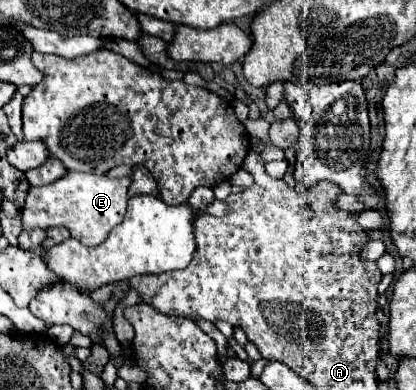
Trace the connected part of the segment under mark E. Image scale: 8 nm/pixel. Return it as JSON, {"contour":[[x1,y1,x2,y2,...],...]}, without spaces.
{"contour":[[67,173,55,183,29,187,23,207,23,229,49,229,61,225,67,227,75,239,85,241,85,245,97,245,117,223,121,223,129,199,127,189,129,177,109,179,93,173]]}

